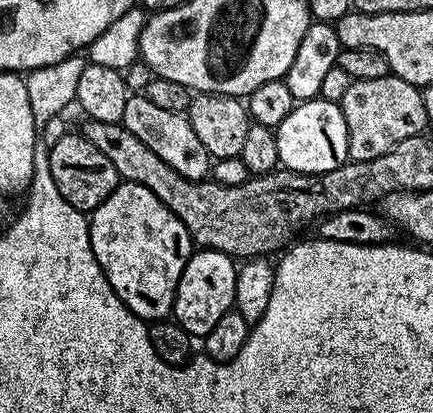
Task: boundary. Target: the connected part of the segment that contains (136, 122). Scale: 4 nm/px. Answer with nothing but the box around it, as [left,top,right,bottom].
[122,96,214,182]

